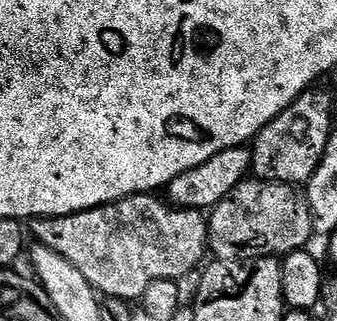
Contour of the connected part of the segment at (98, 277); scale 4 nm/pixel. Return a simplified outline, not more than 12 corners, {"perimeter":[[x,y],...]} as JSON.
{"perimeter":[[138,193],[34,218],[101,287],[142,298],[204,264],[208,218]]}

